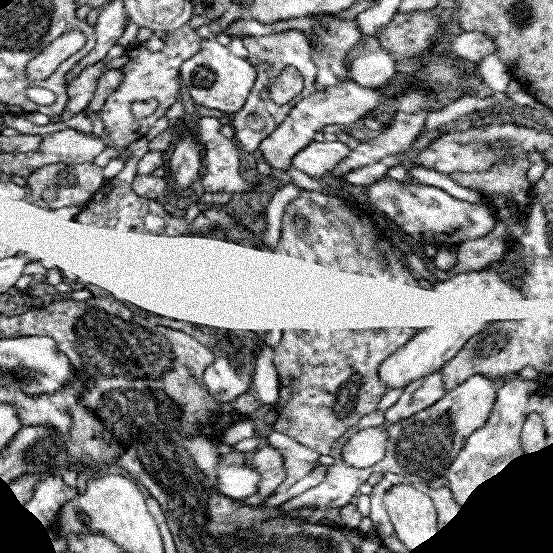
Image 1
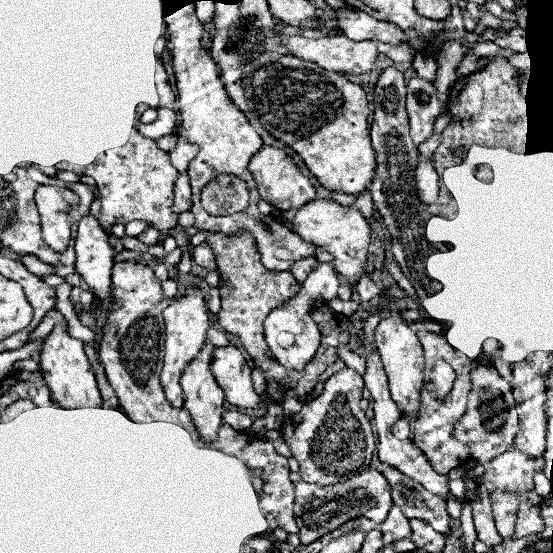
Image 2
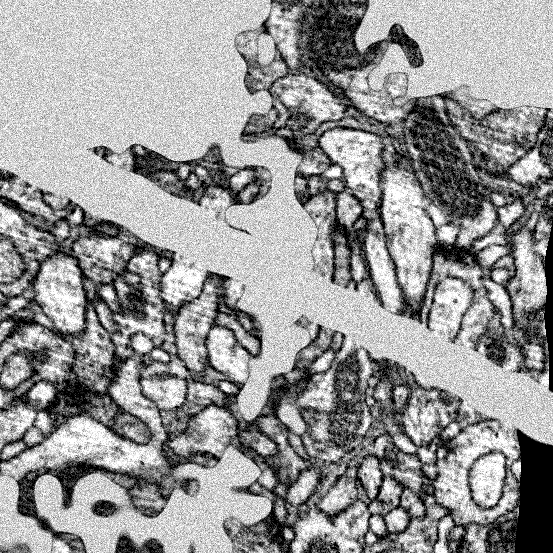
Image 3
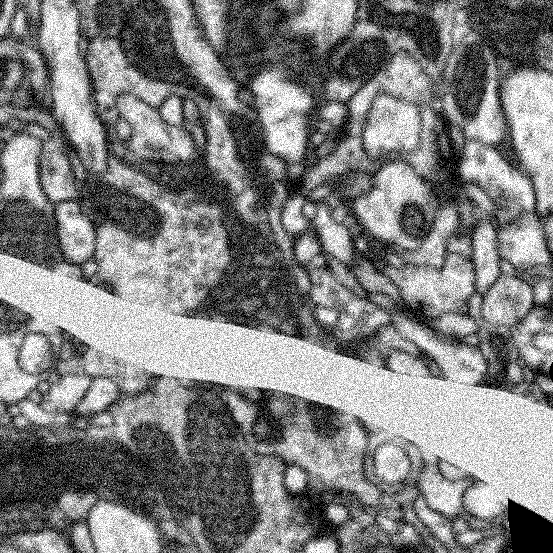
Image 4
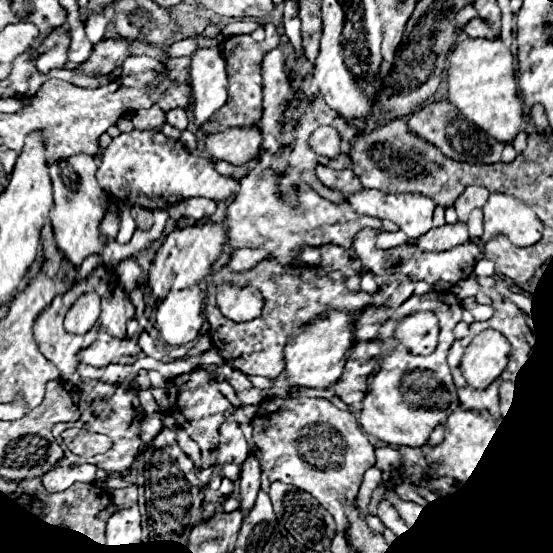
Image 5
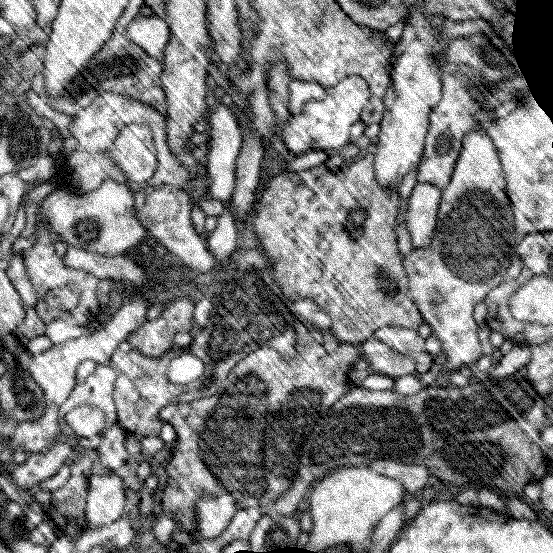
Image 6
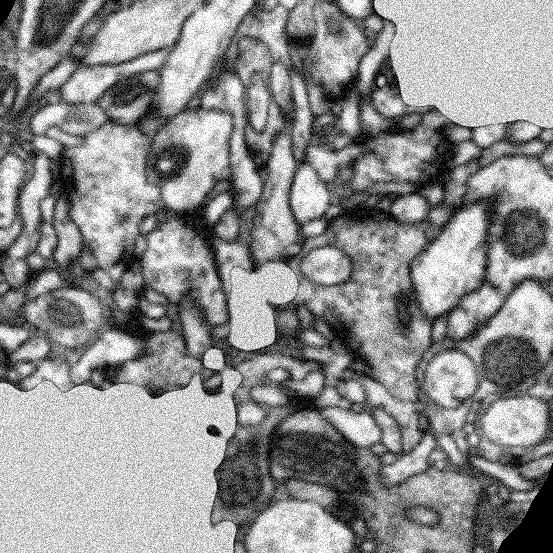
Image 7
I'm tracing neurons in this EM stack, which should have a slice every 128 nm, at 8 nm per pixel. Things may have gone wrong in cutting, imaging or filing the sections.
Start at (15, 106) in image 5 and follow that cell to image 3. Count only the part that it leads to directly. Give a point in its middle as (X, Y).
(440, 154)

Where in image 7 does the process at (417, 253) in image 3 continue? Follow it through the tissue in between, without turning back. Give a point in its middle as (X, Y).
(208, 31)

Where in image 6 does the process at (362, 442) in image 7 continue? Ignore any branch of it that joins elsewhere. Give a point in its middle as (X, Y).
(404, 386)

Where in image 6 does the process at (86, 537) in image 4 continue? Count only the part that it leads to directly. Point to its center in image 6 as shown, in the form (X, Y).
(391, 523)

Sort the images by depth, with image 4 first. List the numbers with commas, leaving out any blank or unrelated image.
4, 6, 1, 7, 5, 3, 2

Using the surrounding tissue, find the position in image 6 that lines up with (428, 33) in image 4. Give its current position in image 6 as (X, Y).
(73, 82)

